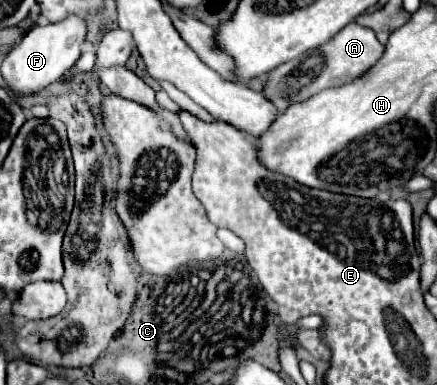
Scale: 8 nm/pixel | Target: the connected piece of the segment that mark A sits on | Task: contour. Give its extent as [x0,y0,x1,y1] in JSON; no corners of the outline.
[264,23,384,113]

